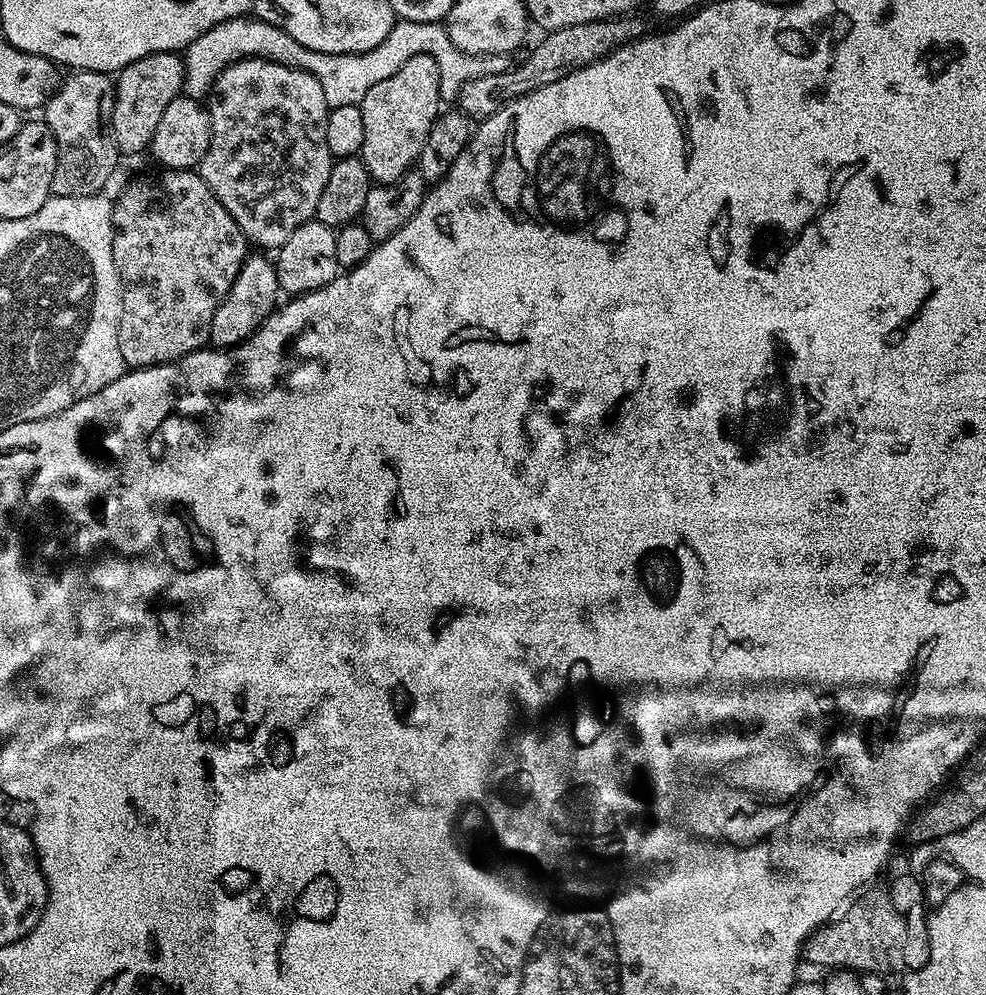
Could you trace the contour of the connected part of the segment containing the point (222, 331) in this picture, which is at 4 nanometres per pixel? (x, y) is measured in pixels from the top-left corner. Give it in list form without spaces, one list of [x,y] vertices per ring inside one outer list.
[[[249,254],[242,262],[242,270],[238,270],[238,278],[234,278],[234,286],[222,298],[218,310],[214,310],[214,318],[210,322],[210,334],[208,339],[211,347],[233,348],[235,344],[241,344],[244,340],[258,331],[262,322],[271,312],[275,312],[278,307],[278,299],[281,295],[280,283],[276,277],[276,265],[267,255]]]

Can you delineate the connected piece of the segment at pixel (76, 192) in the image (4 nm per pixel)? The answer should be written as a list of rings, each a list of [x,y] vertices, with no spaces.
[[[73,71],[63,77],[62,83],[48,103],[42,109],[42,119],[56,139],[56,165],[52,179],[53,196],[94,196],[105,191],[108,179],[116,168],[116,143],[112,141],[109,129],[106,127],[106,114],[112,111],[112,98],[114,95],[114,80],[107,72]]]

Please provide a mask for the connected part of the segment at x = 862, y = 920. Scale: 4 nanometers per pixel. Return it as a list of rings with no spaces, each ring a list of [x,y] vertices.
[[[880,900],[880,904],[868,904],[868,908],[860,908],[853,903],[839,918],[809,936],[804,943],[802,956],[807,963],[809,960],[823,970],[904,974],[918,970],[928,961],[928,936],[916,936],[920,944],[908,944],[912,936],[916,936],[916,932],[908,932],[908,924],[904,924],[904,920],[892,912],[892,904],[888,904],[888,900]]]

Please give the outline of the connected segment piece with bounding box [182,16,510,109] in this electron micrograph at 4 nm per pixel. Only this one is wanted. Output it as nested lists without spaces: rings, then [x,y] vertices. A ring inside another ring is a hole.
[[[235,16],[233,20],[227,20],[206,30],[206,34],[202,34],[194,43],[183,49],[184,87],[182,92],[183,95],[191,96],[193,100],[203,101],[211,92],[212,84],[218,78],[218,74],[222,74],[222,70],[226,70],[226,66],[239,60],[249,60],[251,56],[257,56],[263,60],[276,60],[279,64],[285,64],[291,68],[301,68],[314,74],[314,78],[318,78],[318,83],[322,86],[322,94],[326,94],[329,109],[338,106],[354,106],[360,104],[362,98],[366,98],[366,90],[378,86],[378,82],[390,78],[390,74],[398,74],[398,70],[402,70],[402,66],[406,66],[406,62],[410,62],[410,58],[414,58],[418,54],[426,54],[436,59],[436,65],[440,68],[440,99],[444,102],[455,101],[459,97],[462,86],[466,86],[466,82],[470,82],[474,78],[502,74],[509,71],[510,68],[509,57],[502,53],[469,56],[462,50],[456,49],[447,34],[445,25],[440,22],[431,24],[430,22],[410,22],[409,20],[397,19],[390,34],[386,34],[386,38],[382,38],[382,42],[378,42],[378,46],[374,46],[374,50],[366,50],[358,54],[322,54],[318,50],[310,50],[306,46],[294,42],[294,38],[290,38],[290,34],[286,34],[286,30],[282,30],[270,22],[257,20],[251,16]]]

